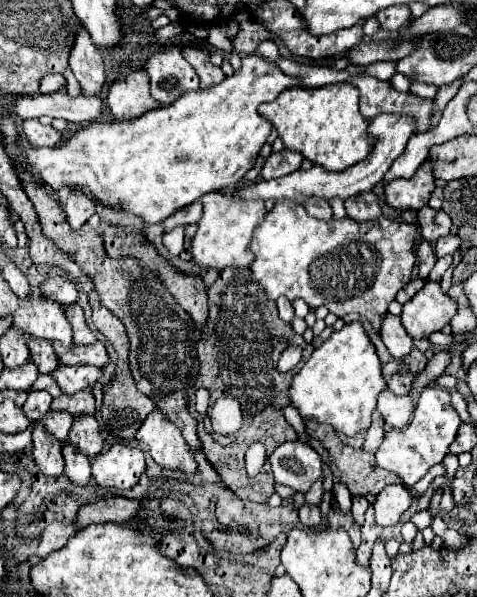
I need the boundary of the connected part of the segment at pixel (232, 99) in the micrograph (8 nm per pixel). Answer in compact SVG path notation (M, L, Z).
M249 55L243 57L239 71L213 87L187 91L171 105L147 111L133 121L91 123L87 129L77 131L65 145L29 149L25 163L53 191L59 191L65 185L73 189L89 189L91 195L101 199L105 205L123 207L125 211L139 215L145 223L161 223L181 207L203 197L207 191L237 187L243 175L255 165L259 149L265 145L273 127L257 113L257 107L297 85L299 81L295 77L285 75L269 59Z

